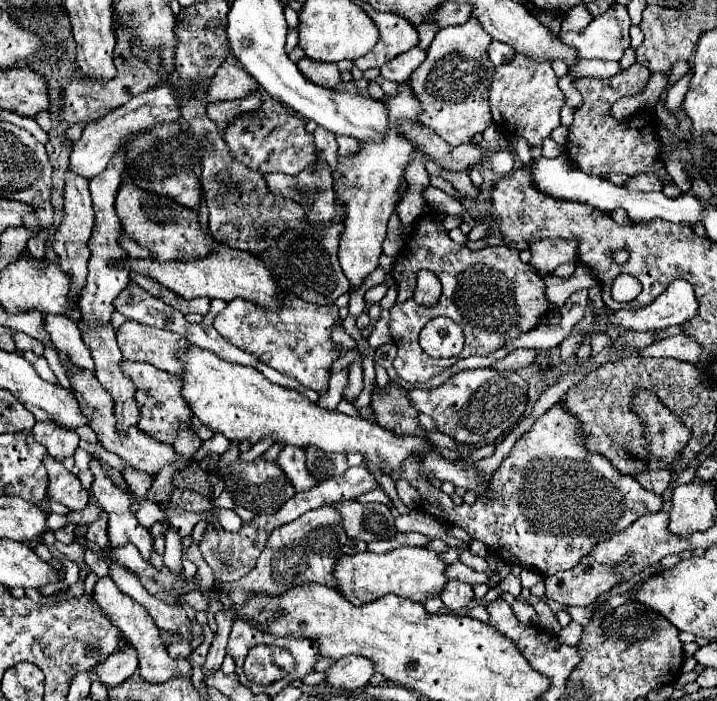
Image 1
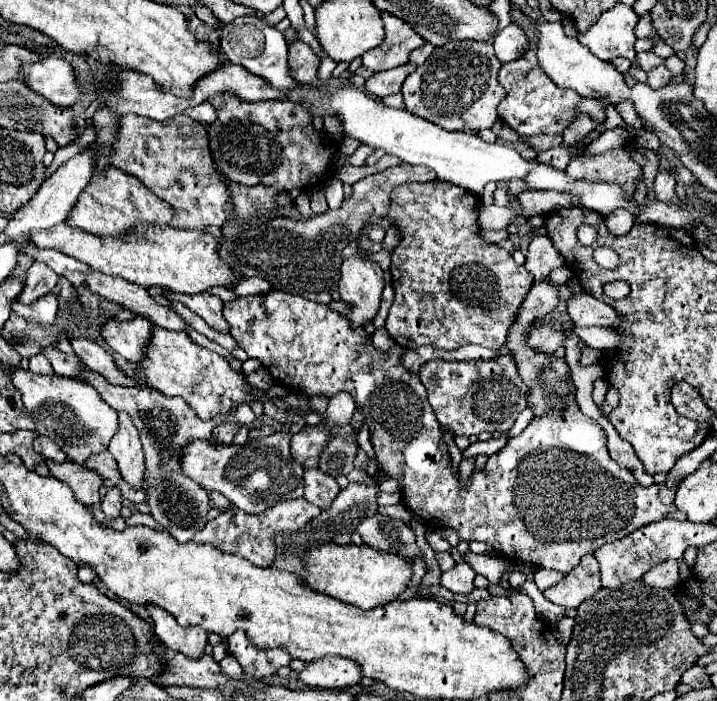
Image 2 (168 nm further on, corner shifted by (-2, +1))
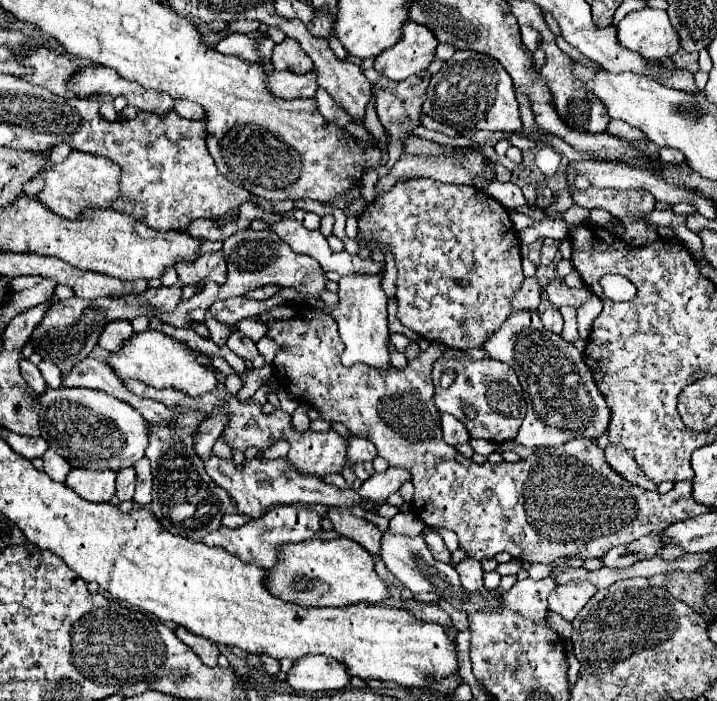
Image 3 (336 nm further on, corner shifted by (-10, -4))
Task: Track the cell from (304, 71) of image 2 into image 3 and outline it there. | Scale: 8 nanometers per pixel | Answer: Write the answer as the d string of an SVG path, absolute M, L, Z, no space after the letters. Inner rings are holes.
M286 37L282 43L278 43L270 57L276 71L294 71L294 73L308 73L314 69L312 59L304 53L298 41Z

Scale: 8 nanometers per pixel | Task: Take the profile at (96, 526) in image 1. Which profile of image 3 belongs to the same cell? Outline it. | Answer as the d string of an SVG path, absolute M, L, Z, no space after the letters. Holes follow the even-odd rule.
M134 467L122 469L118 473L118 481L116 481L116 487L118 487L116 497L118 497L118 501L132 501L134 485L136 485L136 471L134 471Z

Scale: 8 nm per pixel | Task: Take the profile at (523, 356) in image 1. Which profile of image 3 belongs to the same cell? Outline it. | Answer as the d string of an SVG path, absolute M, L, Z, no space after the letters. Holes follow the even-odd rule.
M548 307L548 309L544 309L542 313L540 313L540 319L542 319L542 323L544 323L544 327L548 329L548 331L554 331L554 333L562 333L562 315L560 315L560 311L558 309L554 309L554 307Z

